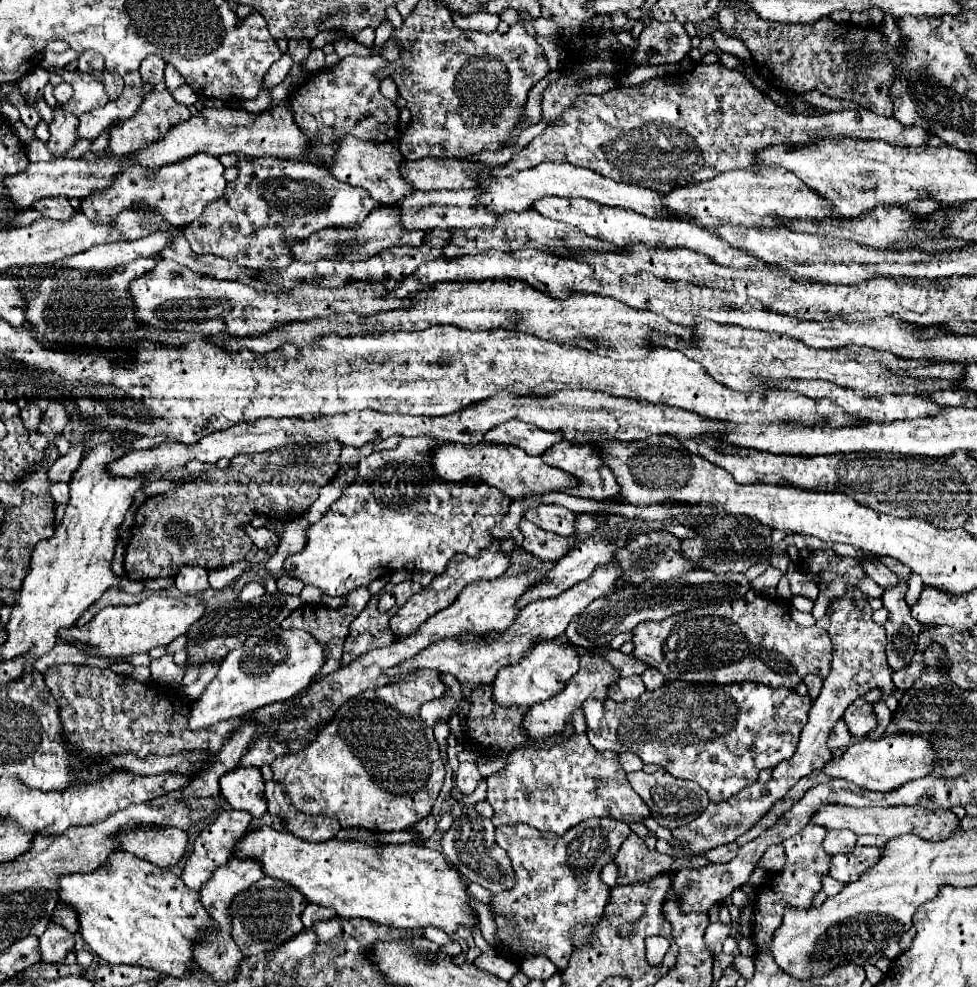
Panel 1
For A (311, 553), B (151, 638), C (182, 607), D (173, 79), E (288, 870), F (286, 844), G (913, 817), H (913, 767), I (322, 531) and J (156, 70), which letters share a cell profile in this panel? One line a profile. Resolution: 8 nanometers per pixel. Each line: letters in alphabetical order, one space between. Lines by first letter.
A I
B C
D
E F
G
H
J

